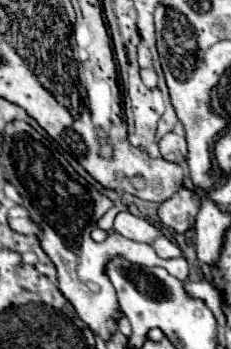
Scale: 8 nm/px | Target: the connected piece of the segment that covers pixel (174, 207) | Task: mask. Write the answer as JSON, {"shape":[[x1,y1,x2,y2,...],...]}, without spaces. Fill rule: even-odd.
{"shape":[[182,187,178,193,174,193,168,201,162,202,158,207,158,216,162,225,166,225,174,233,186,233,200,211,200,197,188,189]]}

